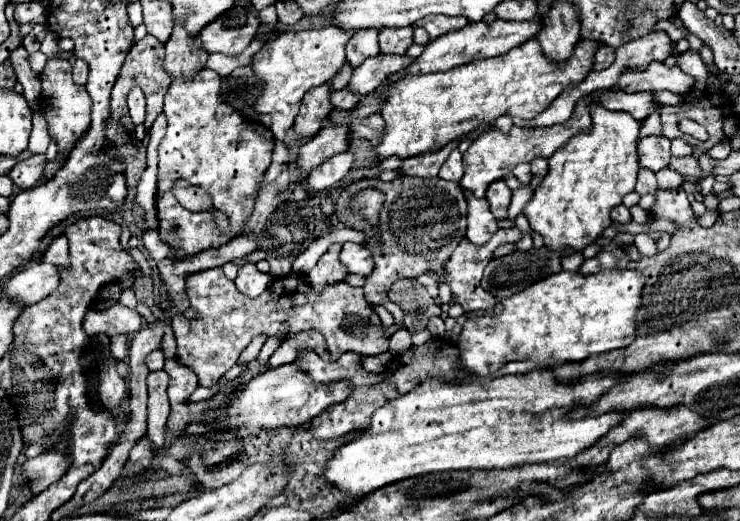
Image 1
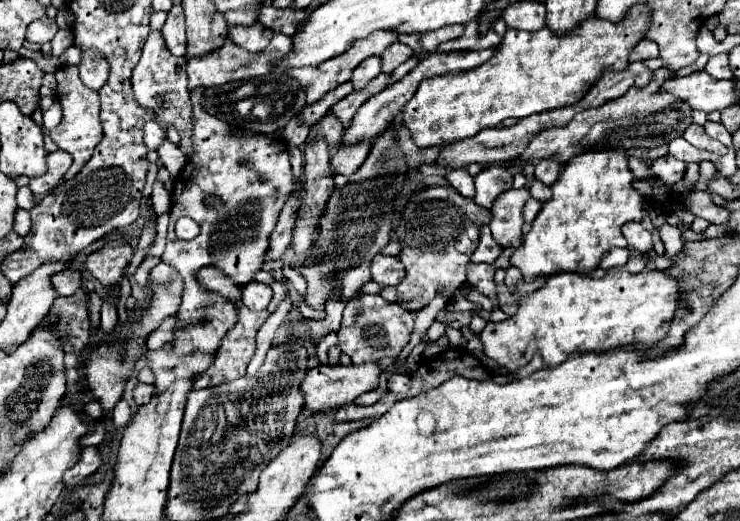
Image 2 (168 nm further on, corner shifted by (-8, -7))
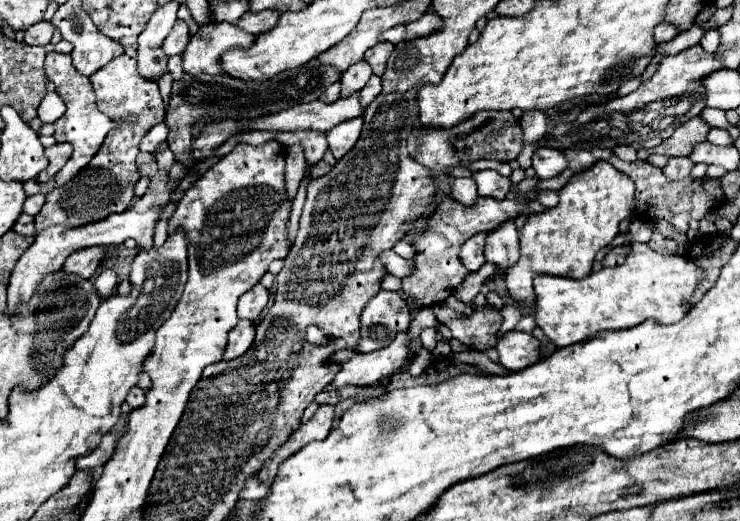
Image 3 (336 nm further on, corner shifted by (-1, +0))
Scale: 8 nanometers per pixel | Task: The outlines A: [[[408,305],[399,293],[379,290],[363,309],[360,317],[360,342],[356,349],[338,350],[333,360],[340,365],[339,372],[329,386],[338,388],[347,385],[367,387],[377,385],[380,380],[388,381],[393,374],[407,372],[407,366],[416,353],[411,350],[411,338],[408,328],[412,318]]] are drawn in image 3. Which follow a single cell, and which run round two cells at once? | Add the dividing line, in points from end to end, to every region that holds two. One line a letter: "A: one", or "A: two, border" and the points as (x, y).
A: two, border (407, 332), (399, 332), (387, 345), (379, 349), (368, 352), (357, 350)

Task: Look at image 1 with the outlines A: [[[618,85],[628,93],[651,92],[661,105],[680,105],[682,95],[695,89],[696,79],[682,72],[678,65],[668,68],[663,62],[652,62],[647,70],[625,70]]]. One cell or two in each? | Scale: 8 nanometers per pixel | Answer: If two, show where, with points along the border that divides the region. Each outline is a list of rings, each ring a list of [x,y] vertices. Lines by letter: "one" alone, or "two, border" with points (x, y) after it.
A: two, border (654, 92), (667, 90), (681, 95)

